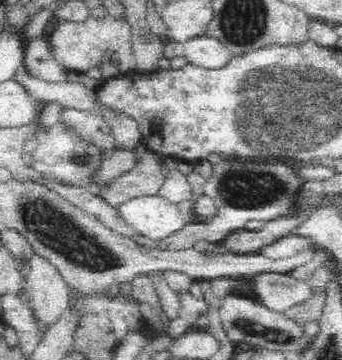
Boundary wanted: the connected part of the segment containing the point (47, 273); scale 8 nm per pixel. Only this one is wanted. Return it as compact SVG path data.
M34 250L29 262L30 271L27 274L27 290L30 291L30 302L32 302L37 316L41 319L41 323L46 323L47 327L47 324L52 323L62 313L62 309L66 307L66 304L69 303L69 290L60 270L58 270L58 266L52 260L48 260L48 258Z

